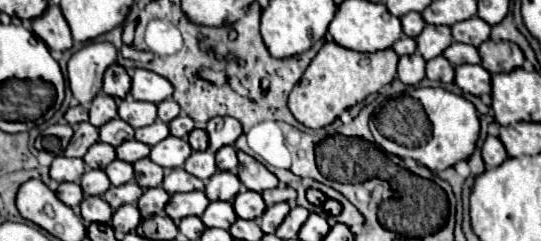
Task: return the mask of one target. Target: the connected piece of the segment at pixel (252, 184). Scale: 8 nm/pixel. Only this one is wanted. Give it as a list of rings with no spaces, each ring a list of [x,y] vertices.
[[[237,152],[239,154],[239,166],[237,166],[237,176],[241,180],[241,184],[247,190],[253,192],[263,192],[267,188],[275,188],[277,186],[277,176],[271,174],[263,164],[259,164],[253,156],[245,154],[245,152]]]

